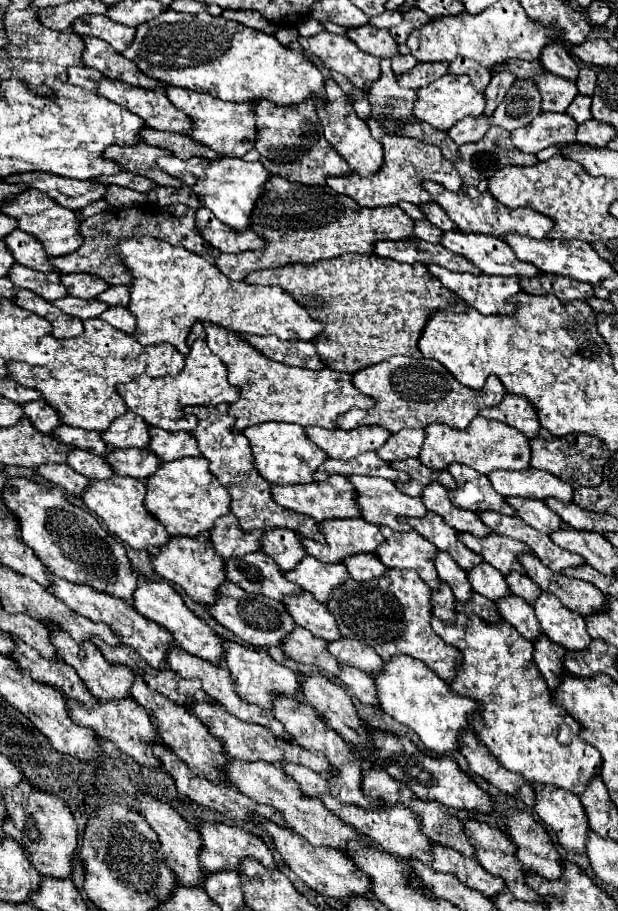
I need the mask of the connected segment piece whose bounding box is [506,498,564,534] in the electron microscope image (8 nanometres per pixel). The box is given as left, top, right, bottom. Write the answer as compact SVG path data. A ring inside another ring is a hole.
M506 498L518 512L518 516L532 528L544 534L554 534L564 526L564 520L560 520L558 514L554 514L544 502L540 500L516 500Z

